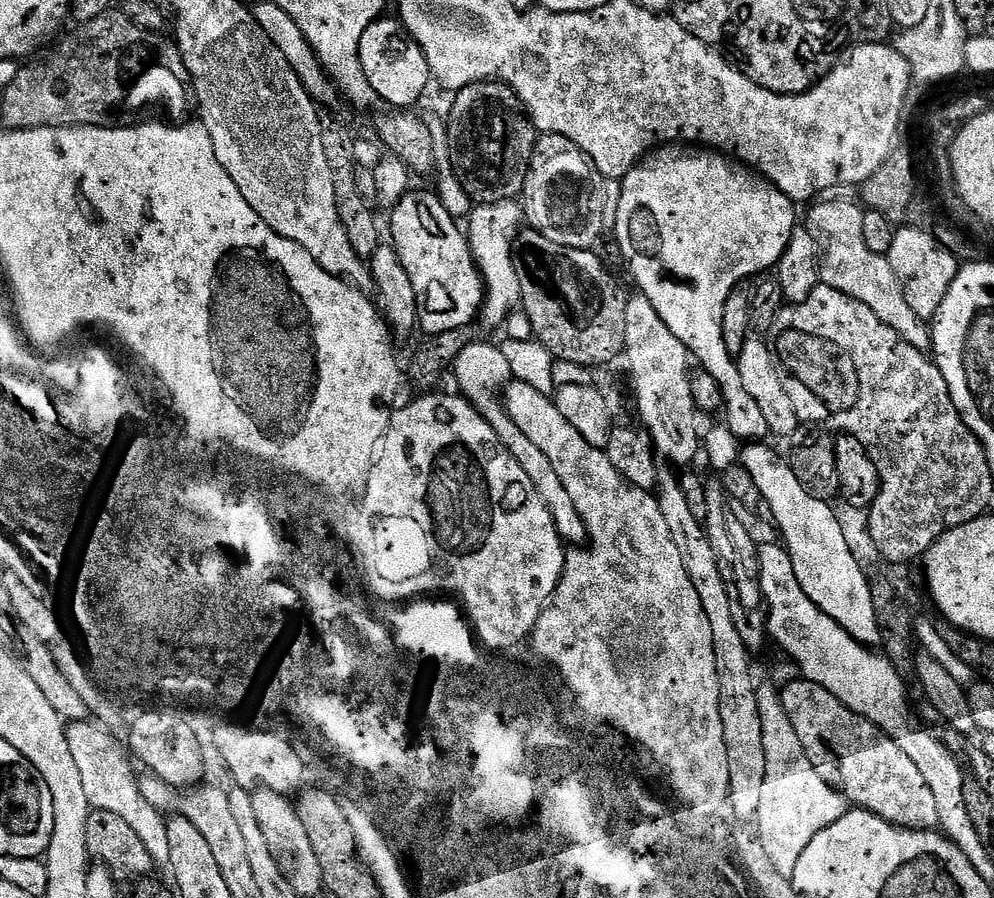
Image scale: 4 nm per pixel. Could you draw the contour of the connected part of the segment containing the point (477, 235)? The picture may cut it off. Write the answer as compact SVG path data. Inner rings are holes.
M477 205L471 209L466 224L468 248L472 251L473 260L480 271L484 286L484 300L478 313L488 324L500 324L508 316L512 307L520 304L520 283L512 257L506 248L506 236L500 230L500 220L493 205Z

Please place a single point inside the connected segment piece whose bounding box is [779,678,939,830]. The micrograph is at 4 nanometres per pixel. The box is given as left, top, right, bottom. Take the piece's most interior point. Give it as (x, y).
(871, 773)

